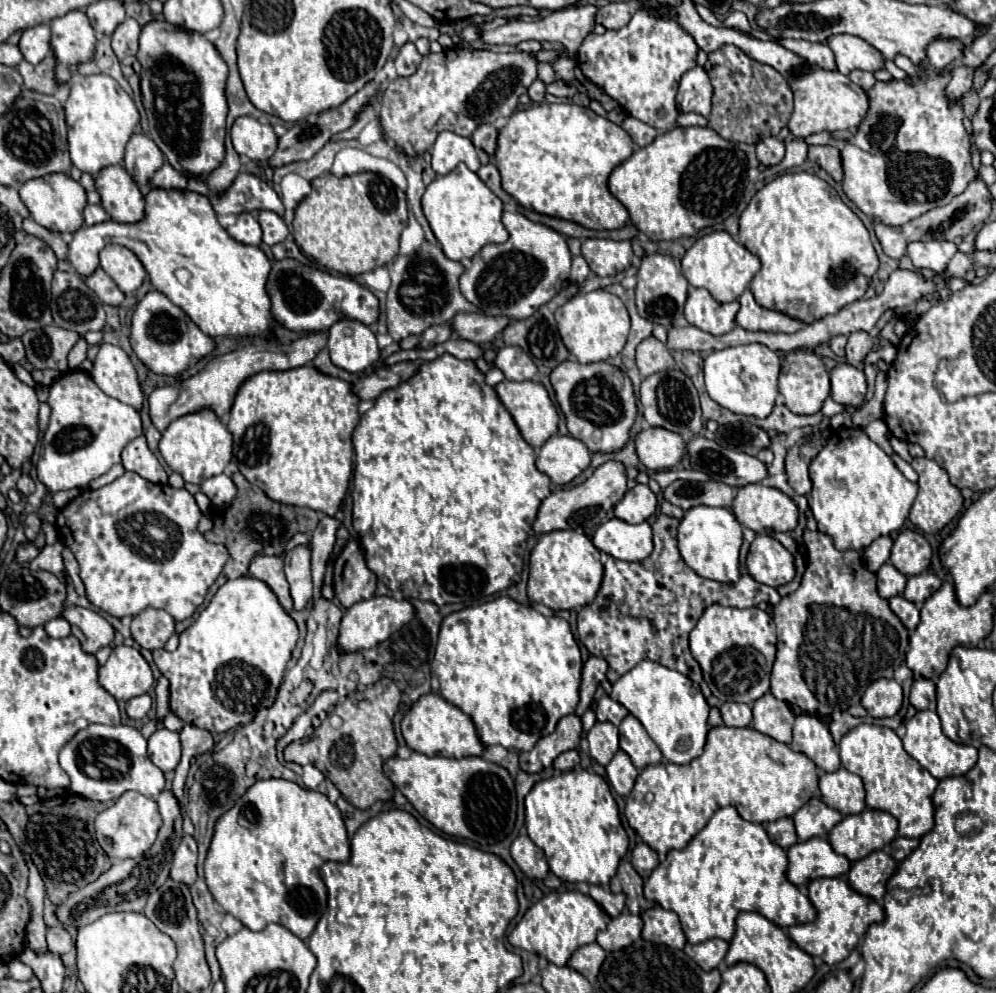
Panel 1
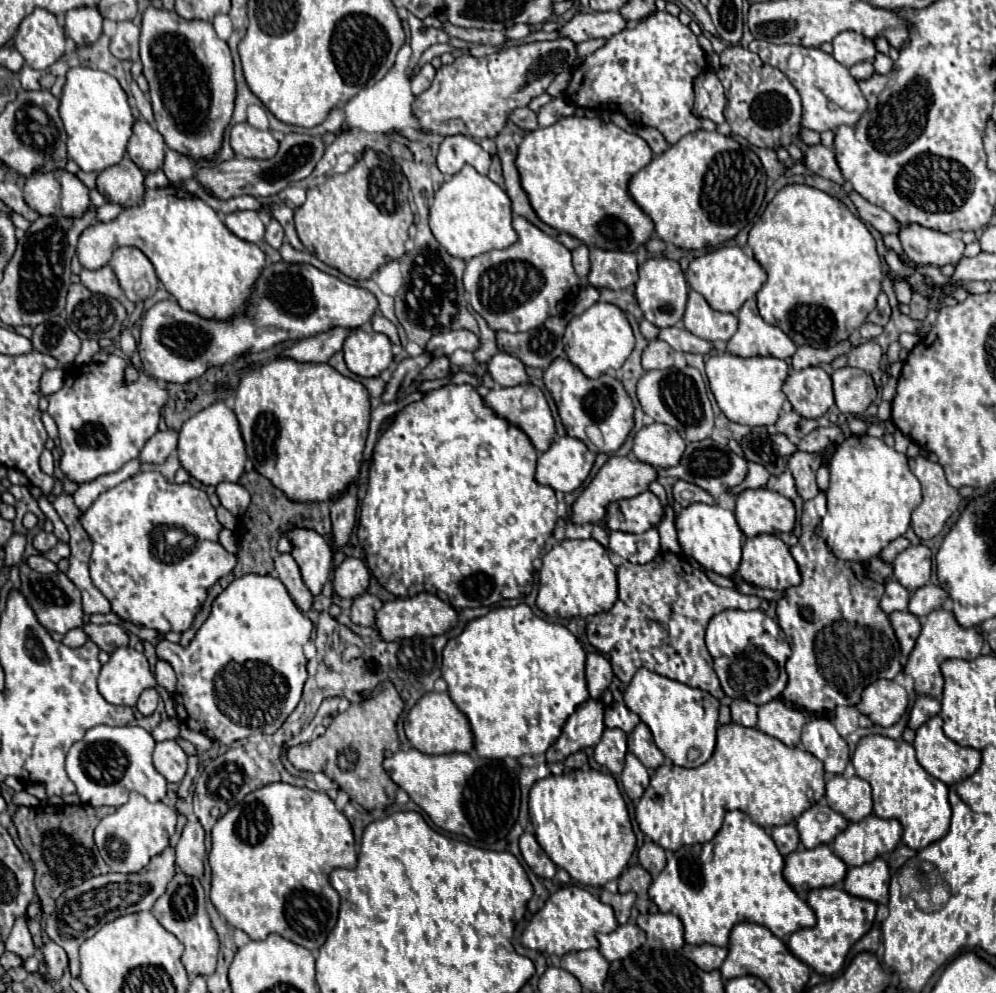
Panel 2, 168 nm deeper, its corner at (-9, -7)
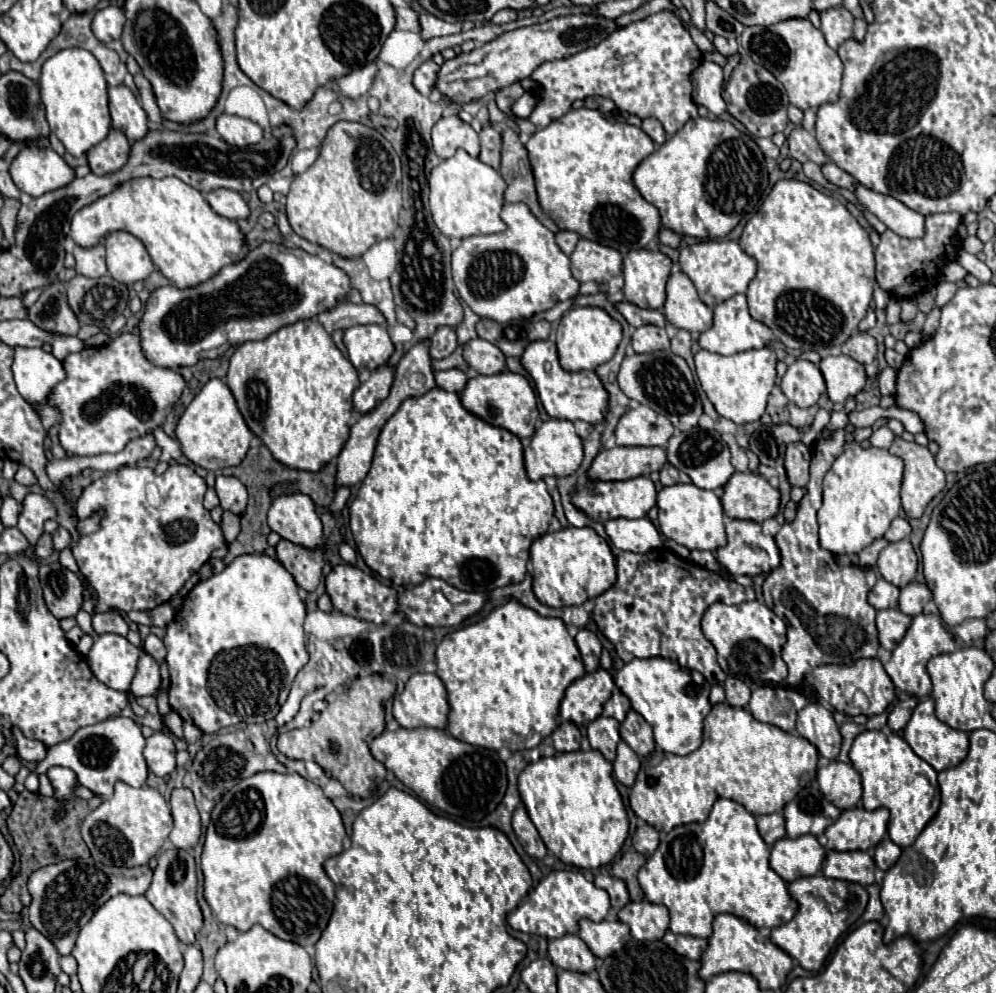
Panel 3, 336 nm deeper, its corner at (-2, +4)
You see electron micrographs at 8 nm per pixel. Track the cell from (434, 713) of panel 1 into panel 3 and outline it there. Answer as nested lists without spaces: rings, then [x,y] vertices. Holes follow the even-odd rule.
[[[413,674],[405,684],[405,690],[393,700],[393,716],[401,728],[419,728],[427,724],[427,728],[447,728],[449,702],[447,690],[437,674]]]

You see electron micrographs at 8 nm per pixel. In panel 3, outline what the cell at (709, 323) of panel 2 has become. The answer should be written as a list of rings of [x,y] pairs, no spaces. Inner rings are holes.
[[[671,274],[663,314],[669,324],[687,332],[705,332],[713,324],[713,310],[699,300],[693,282],[683,274]]]

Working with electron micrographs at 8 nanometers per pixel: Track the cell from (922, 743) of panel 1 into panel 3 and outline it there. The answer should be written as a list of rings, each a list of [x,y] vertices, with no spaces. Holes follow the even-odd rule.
[[[931,698],[921,700],[917,704],[917,708],[913,710],[911,720],[907,722],[907,726],[903,730],[903,738],[913,748],[913,752],[919,758],[923,758],[925,762],[929,762],[937,772],[961,764],[967,758],[967,752],[969,752],[969,736],[965,732],[953,730],[953,728],[949,728],[947,724],[941,722],[933,712],[933,700]]]

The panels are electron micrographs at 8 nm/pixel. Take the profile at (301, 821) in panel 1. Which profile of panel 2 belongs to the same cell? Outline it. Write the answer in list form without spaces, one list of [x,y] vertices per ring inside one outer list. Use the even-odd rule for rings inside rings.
[[[270,783],[246,795],[242,803],[218,819],[212,829],[208,863],[212,867],[210,901],[232,927],[242,929],[256,941],[276,933],[300,947],[316,951],[334,929],[340,907],[340,897],[330,885],[328,875],[336,867],[354,867],[356,843],[348,819],[334,807],[326,793],[288,783]]]

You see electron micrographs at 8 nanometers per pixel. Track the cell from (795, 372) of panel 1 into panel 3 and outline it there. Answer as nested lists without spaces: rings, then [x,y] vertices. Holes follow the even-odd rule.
[[[795,360],[785,376],[781,378],[781,390],[799,408],[809,408],[817,404],[819,396],[825,392],[825,380],[817,364],[809,360]]]

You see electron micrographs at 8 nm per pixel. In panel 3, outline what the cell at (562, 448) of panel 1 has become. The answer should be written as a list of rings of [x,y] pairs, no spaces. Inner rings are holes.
[[[547,420],[535,430],[529,446],[525,448],[525,470],[531,480],[541,480],[545,476],[569,476],[583,460],[583,442],[569,420]]]

